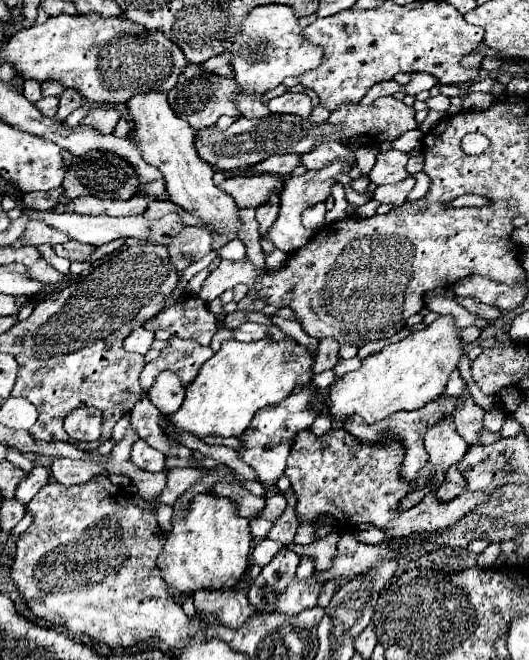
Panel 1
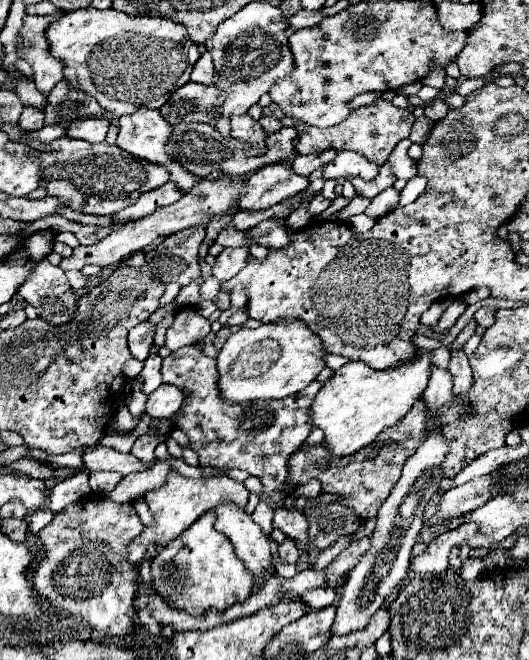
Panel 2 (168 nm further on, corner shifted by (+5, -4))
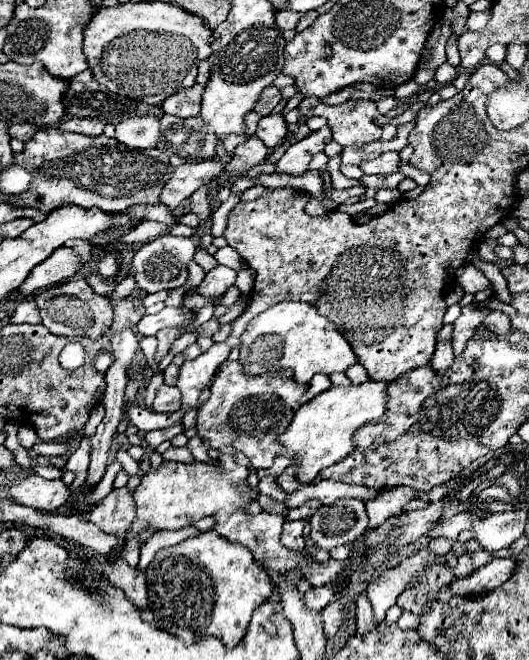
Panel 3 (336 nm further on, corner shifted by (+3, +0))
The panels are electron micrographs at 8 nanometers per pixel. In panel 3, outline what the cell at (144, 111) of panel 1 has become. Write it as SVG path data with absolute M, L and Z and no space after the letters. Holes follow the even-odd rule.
M131 116L117 124L115 138L129 148L157 148L159 118L157 116Z

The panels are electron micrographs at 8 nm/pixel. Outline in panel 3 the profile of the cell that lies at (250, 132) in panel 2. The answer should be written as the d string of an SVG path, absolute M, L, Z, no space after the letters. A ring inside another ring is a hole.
M249 136L243 144L239 144L235 148L235 154L233 154L231 162L225 166L225 172L233 178L243 176L253 166L265 162L267 154L269 154L269 148L257 136Z

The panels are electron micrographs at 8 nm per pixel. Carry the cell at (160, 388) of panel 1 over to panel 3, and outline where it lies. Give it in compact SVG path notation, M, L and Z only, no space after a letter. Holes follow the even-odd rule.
M163 384L157 390L153 410L155 412L175 412L177 408L181 408L181 392L179 392L179 388Z

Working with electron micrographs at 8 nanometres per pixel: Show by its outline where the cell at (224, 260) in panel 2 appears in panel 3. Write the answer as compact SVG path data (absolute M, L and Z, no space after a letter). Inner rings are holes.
M215 266L213 270L209 270L203 278L203 282L199 284L199 294L203 296L221 296L229 286L235 284L235 272L233 268L227 266Z

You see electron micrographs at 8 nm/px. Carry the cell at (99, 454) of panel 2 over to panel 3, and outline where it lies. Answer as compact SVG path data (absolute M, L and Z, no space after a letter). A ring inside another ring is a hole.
M171 446L164 453L162 453L161 456L164 461L175 461L181 463L192 463L194 461L193 456L186 446Z

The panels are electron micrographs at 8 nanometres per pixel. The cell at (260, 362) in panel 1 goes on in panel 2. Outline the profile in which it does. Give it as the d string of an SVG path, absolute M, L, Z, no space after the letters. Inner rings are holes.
M281 320L255 330L241 328L217 356L219 390L227 402L279 400L307 388L325 368L323 342L301 320Z

